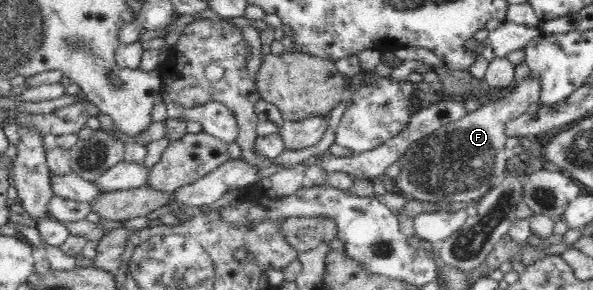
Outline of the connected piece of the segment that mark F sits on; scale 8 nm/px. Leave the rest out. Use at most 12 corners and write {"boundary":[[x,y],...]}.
{"boundary":[[530,74],[398,159],[411,200],[476,204],[505,174],[507,123]]}

